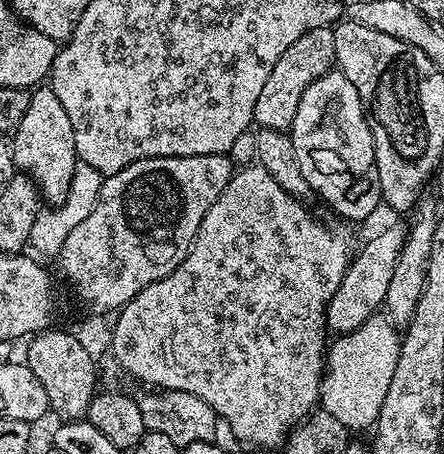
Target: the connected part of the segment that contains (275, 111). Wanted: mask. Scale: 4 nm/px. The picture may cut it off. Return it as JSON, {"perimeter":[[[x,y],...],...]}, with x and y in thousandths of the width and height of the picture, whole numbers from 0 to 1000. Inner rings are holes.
{"perimeter":[[[707,59],[680,77],[644,115],[617,139],[608,167],[572,231],[570,269],[583,280],[608,286],[646,291],[660,271],[660,258],[671,244],[671,225],[680,200],[709,174],[745,159],[755,145],[757,115],[752,112],[752,62]]]}

